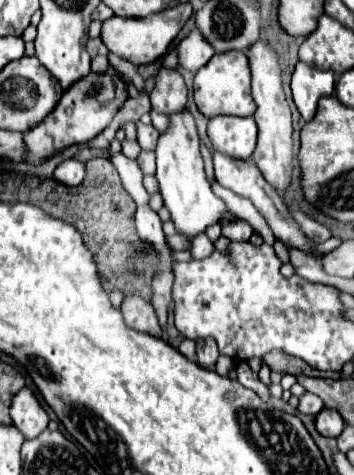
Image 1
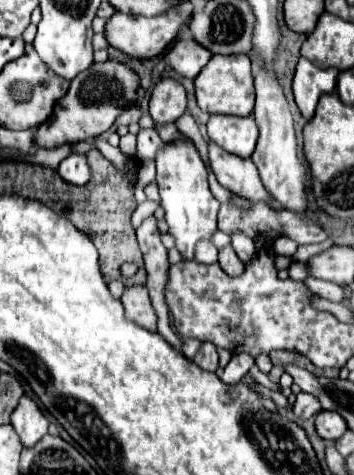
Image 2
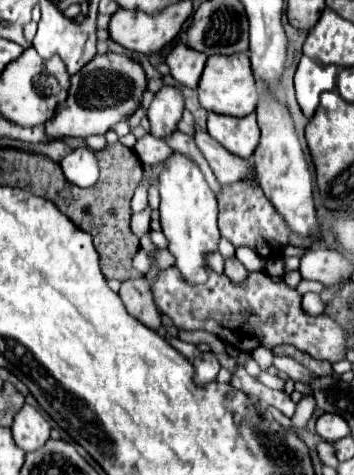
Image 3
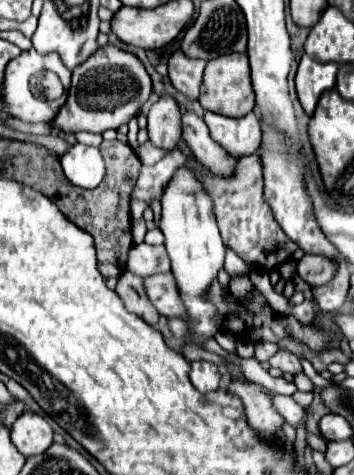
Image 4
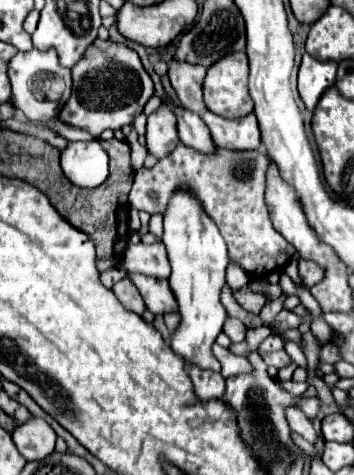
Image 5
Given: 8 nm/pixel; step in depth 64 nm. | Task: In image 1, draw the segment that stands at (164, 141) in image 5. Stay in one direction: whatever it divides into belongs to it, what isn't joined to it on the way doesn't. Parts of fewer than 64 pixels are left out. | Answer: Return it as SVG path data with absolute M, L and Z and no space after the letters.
M160 68L156 76L156 86L150 92L152 108L162 114L174 114L186 106L186 84L180 72L172 68Z

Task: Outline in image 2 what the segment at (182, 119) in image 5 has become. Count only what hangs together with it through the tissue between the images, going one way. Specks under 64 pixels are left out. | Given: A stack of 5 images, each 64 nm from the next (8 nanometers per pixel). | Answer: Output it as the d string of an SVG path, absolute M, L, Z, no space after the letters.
M208 142L208 150L210 150L210 164L212 164L212 172L216 176L216 180L232 190L234 194L242 196L242 198L250 198L250 200L268 200L268 204L272 204L272 208L282 210L282 204L276 204L270 196L268 190L264 188L256 166L252 164L250 158L240 158L240 156L232 156L226 150L218 148L216 144Z

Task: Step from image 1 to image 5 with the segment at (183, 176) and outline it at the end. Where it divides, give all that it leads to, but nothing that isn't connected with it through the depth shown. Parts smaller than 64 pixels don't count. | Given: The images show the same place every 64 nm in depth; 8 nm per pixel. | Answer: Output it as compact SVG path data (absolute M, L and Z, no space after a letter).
M178 188L168 202L164 212L164 236L162 242L168 250L168 260L172 266L170 274L170 288L176 296L180 306L182 322L178 330L172 334L172 350L184 356L188 362L198 364L200 368L210 368L220 372L220 362L212 354L212 344L216 336L222 332L226 320L226 308L220 302L220 290L226 282L226 266L228 266L228 252L220 230L208 218L200 202L188 188Z

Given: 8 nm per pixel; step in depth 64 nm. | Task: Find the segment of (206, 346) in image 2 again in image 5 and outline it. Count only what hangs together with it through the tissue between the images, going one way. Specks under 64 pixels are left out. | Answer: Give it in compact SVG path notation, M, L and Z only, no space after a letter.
M190 364L188 374L190 374L190 380L192 380L194 390L200 400L224 396L224 378L218 372L208 372L208 370L202 370L202 368L196 368L194 364Z

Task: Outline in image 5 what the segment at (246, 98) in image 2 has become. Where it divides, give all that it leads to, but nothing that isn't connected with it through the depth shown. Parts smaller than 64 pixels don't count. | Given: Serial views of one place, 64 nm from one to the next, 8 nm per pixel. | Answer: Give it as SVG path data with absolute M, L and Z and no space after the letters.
M246 52L228 54L208 68L204 80L204 104L224 118L242 118L252 112L254 104L248 92Z

